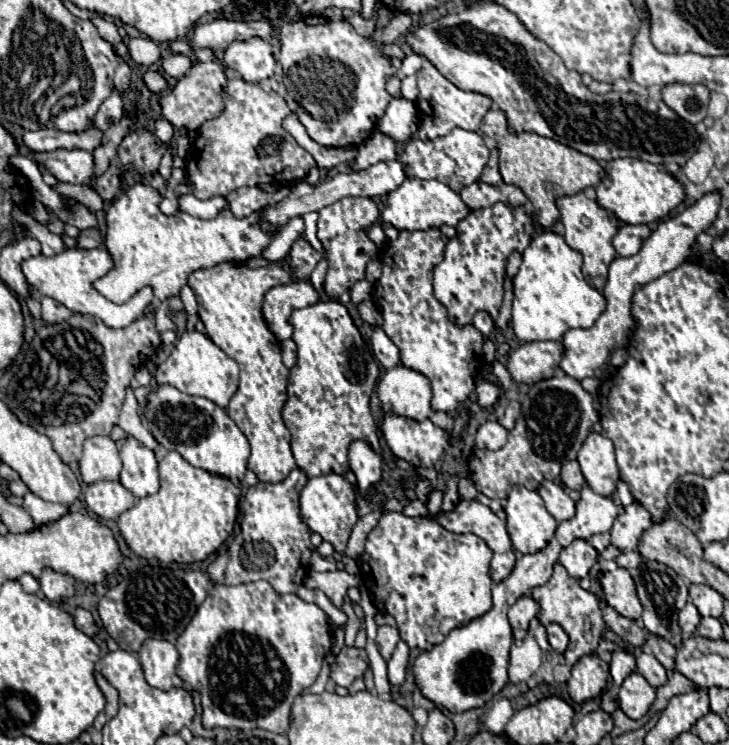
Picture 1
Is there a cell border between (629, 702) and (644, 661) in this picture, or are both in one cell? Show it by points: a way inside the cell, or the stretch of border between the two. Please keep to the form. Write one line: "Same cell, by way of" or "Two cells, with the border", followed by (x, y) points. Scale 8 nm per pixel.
Two cells, with the border (636, 671), (642, 674), (648, 681), (648, 684), (656, 689)

